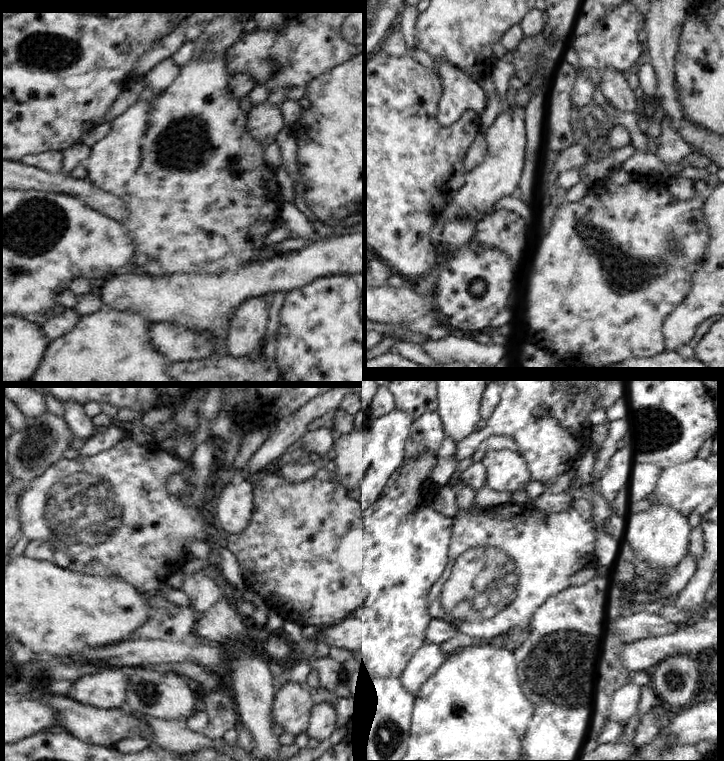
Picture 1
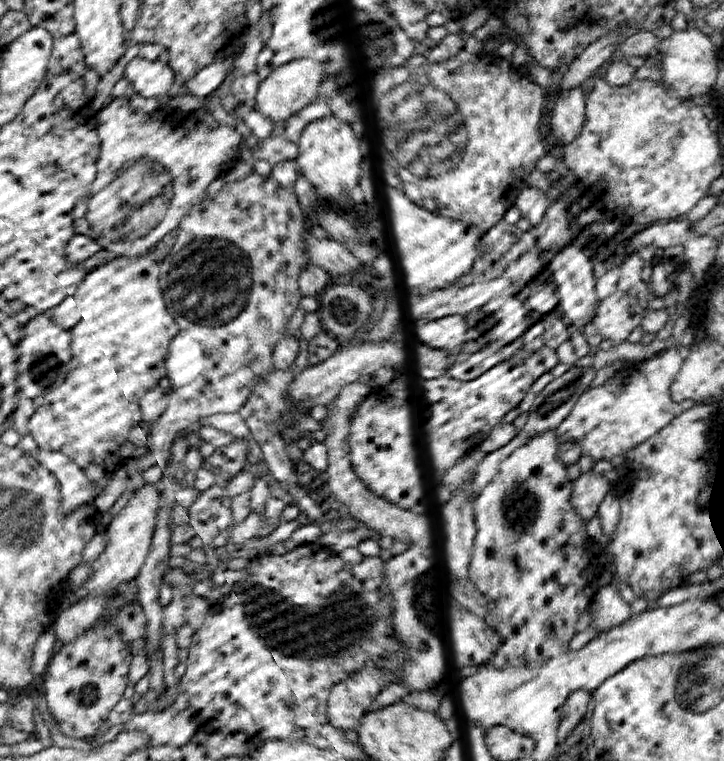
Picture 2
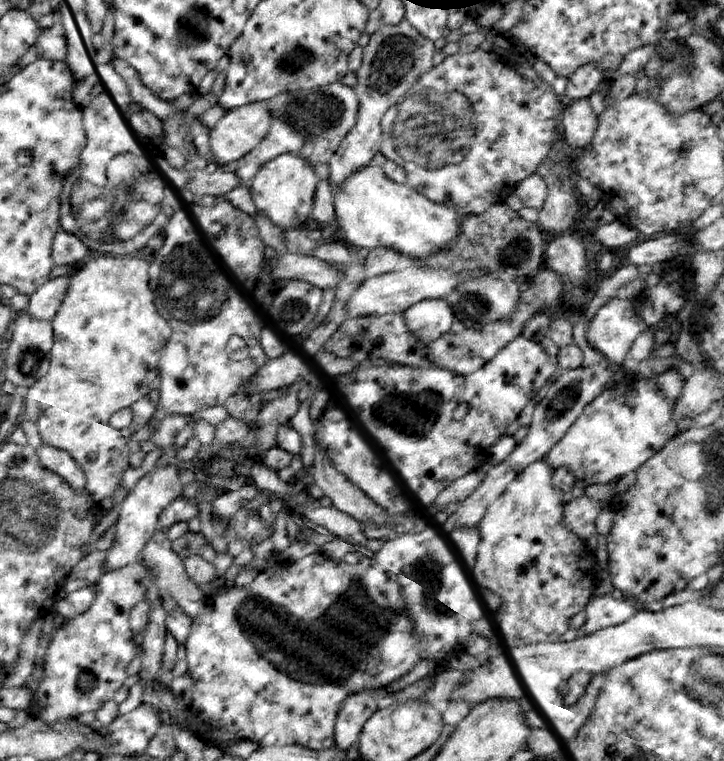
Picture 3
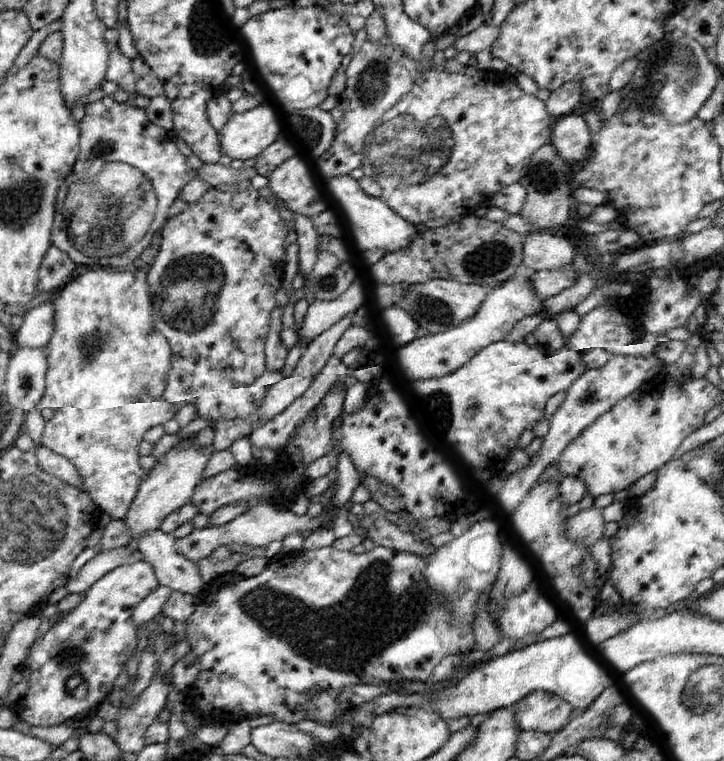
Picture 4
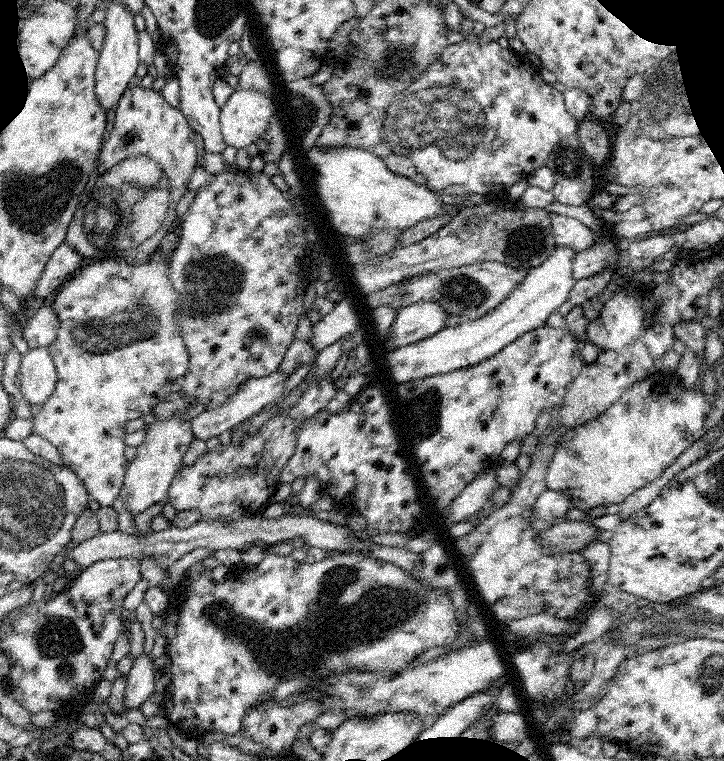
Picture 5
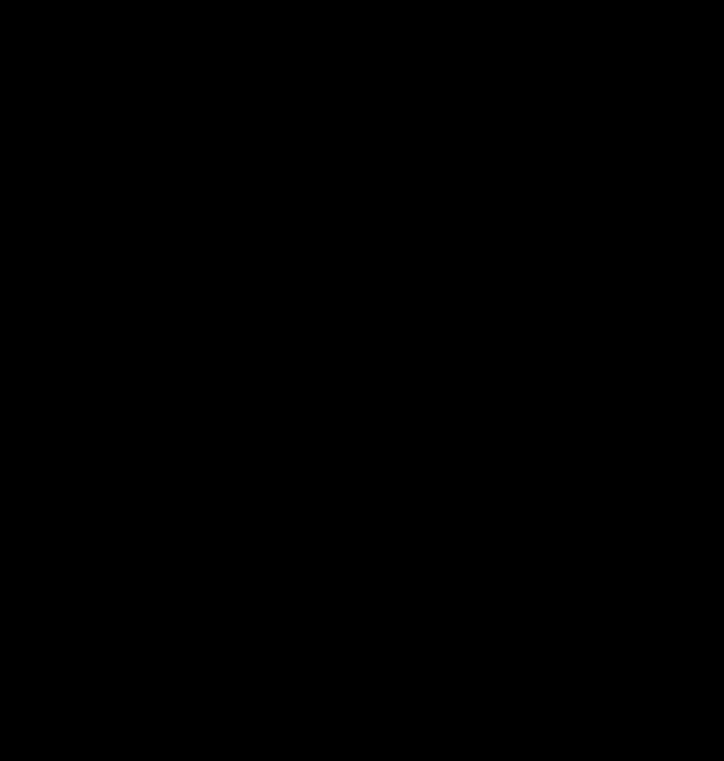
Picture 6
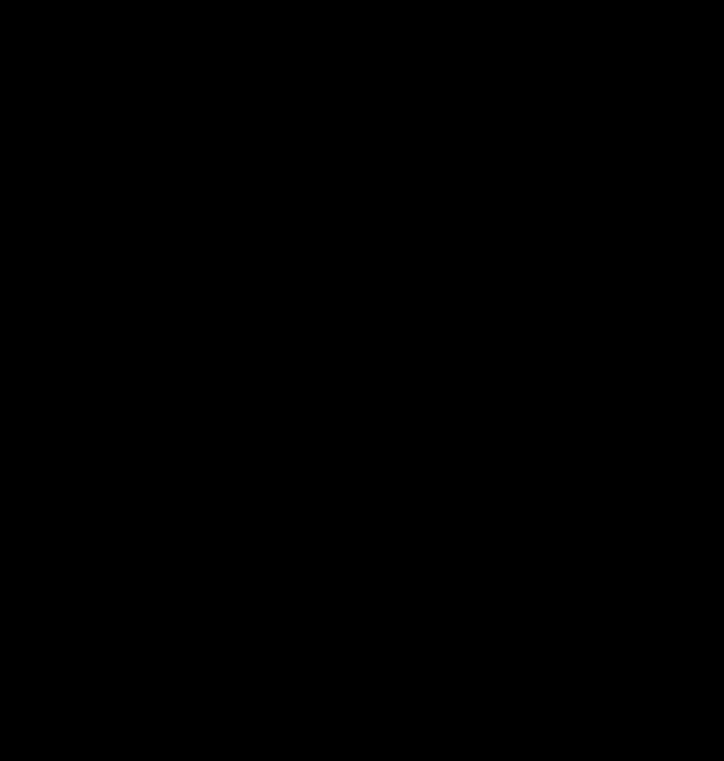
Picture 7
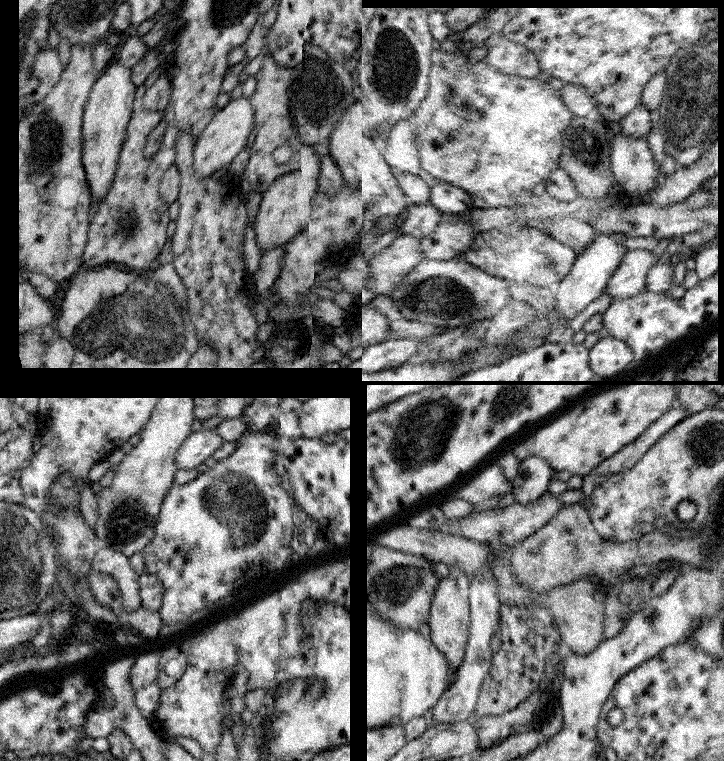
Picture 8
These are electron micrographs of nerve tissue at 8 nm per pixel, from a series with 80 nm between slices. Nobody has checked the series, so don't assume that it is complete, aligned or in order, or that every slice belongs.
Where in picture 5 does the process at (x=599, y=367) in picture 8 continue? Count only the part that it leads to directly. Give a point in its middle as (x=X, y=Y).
(x=621, y=321)

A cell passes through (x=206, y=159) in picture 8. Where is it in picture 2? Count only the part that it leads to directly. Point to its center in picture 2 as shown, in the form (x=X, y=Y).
(x=284, y=92)

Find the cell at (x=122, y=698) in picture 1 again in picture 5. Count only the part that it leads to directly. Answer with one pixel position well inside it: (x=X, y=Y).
(x=416, y=323)

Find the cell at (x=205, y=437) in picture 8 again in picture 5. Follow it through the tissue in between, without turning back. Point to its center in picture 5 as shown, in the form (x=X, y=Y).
(x=258, y=395)

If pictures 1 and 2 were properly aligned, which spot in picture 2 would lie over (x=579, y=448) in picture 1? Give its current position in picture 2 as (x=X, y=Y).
(x=230, y=38)

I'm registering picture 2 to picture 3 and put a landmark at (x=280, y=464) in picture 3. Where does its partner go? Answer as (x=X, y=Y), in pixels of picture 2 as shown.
(x=295, y=475)

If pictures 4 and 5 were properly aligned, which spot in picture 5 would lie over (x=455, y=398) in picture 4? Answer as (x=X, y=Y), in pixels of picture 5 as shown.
(x=449, y=395)

